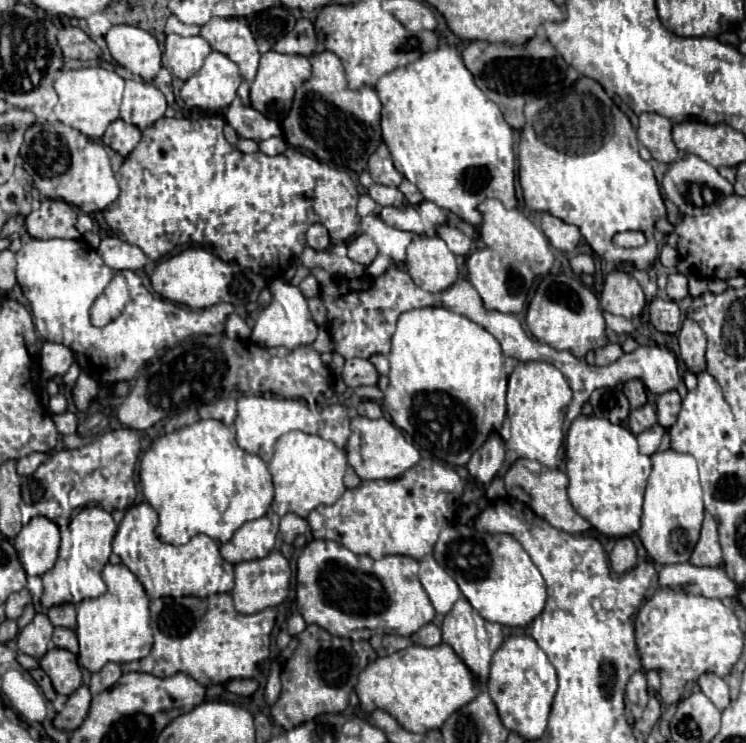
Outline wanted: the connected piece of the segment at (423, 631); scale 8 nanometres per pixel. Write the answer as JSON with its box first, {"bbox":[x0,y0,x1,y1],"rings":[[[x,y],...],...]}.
{"bbox":[412,624,442,646],"rings":[[[426,624],[412,634],[412,642],[418,646],[438,646],[442,642],[442,632],[434,624]]]}

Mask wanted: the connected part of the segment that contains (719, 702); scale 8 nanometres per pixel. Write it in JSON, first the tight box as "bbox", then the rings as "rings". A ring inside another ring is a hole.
{"bbox":[698,674,730,710],"rings":[[[704,674],[704,676],[700,676],[698,686],[712,700],[712,704],[716,704],[716,708],[720,708],[720,710],[728,708],[730,690],[728,690],[728,684],[722,678],[718,678],[714,674]]]}

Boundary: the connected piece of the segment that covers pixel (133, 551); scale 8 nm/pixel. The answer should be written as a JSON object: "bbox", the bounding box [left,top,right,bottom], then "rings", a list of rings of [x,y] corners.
{"bbox":[112,502,234,600],"rings":[[[142,502],[124,514],[118,532],[112,540],[112,552],[120,556],[122,564],[128,566],[128,570],[142,582],[146,594],[156,600],[156,598],[182,598],[185,596],[194,596],[196,598],[208,598],[214,594],[230,592],[234,588],[234,570],[232,564],[226,562],[220,556],[218,544],[204,534],[194,536],[184,546],[174,546],[166,544],[156,536],[156,524],[158,516],[156,510]]]}

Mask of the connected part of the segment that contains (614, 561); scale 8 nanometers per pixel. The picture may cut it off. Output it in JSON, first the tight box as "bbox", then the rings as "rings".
{"bbox":[610,538,636,574],"rings":[[[620,538],[610,552],[610,566],[616,574],[624,574],[636,566],[636,548],[630,538]]]}

